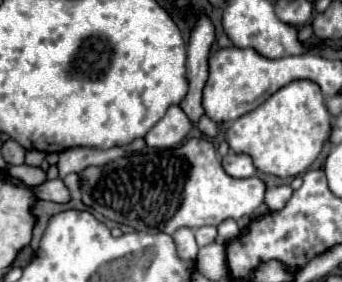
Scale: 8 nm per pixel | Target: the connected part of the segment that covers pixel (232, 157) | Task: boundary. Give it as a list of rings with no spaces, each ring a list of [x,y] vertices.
[[[228,151],[228,155],[222,159],[222,167],[230,177],[236,177],[236,179],[256,175],[256,167],[252,165],[252,159],[248,155],[238,155],[234,151]]]

